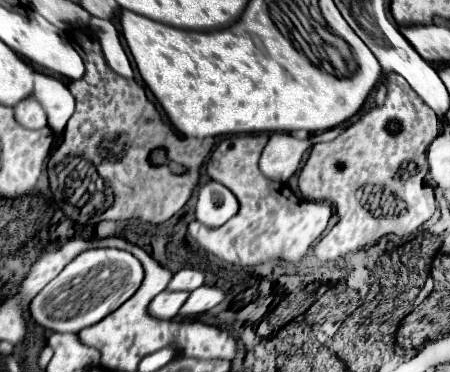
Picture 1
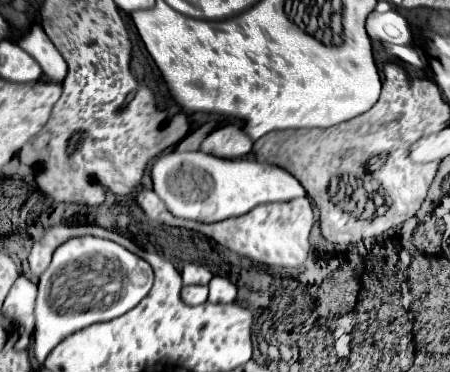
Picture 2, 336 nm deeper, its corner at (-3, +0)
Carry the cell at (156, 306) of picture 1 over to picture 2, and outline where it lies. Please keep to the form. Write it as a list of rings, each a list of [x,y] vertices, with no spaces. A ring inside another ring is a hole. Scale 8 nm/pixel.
[[[189,285],[189,287],[183,287],[181,297],[187,305],[201,305],[207,301],[207,293],[209,289],[203,285]]]

